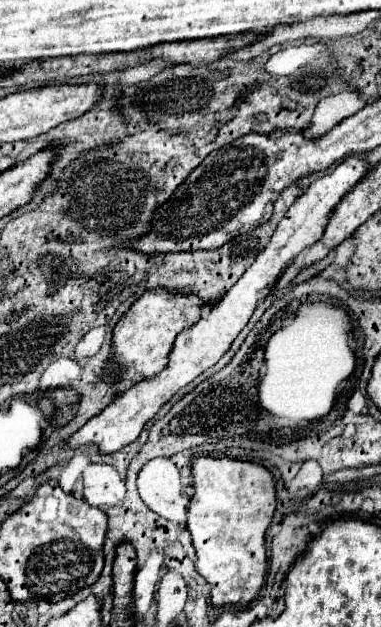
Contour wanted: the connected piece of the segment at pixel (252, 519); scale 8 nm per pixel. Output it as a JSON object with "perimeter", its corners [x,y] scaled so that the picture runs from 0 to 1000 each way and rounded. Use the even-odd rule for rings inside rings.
{"perimeter":[[[520,727],[504,737],[509,791],[499,794],[488,839],[504,852],[514,877],[514,912],[556,935],[556,963],[583,967],[651,967],[693,935],[698,922],[698,842],[724,813],[724,769],[719,759],[682,740],[619,730]]]}

